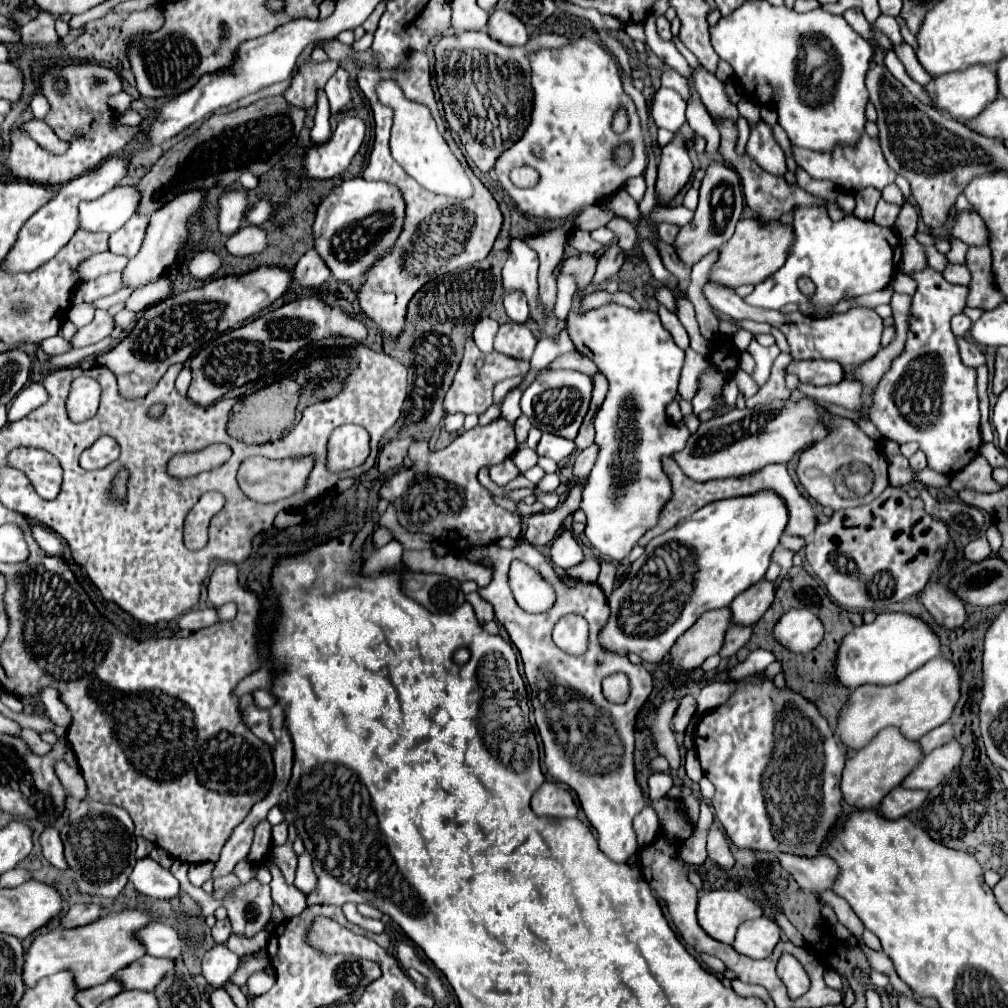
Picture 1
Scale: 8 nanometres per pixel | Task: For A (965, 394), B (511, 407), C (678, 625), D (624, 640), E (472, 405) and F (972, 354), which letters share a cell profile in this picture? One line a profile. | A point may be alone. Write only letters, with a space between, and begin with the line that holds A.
A
B
C D
E
F

